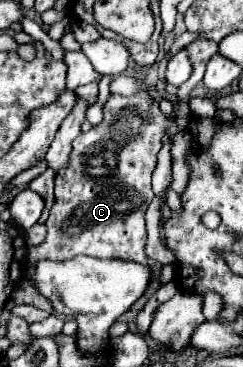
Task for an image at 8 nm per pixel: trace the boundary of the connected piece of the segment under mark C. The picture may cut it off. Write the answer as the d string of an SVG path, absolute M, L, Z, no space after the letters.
M139 91L133 97L111 93L103 107L103 121L75 139L71 165L57 171L55 205L45 223L47 239L33 247L29 257L65 261L89 255L147 263L143 215L153 199L151 173L157 165L165 131L171 131L173 139L187 127L167 123L167 117L147 91Z

